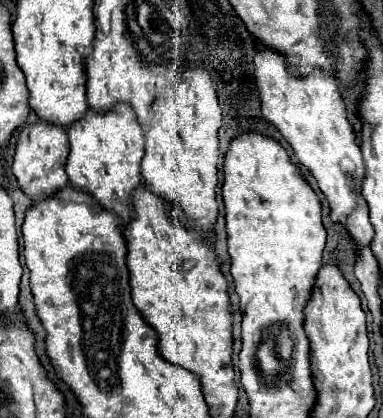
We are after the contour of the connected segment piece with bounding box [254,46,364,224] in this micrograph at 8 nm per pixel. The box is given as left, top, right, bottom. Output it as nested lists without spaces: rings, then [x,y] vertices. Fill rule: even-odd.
[[[264,46],[256,48],[254,66],[264,118],[280,130],[284,140],[292,146],[298,162],[316,178],[318,188],[330,204],[332,222],[344,224],[344,218],[358,208],[356,196],[362,190],[364,162],[354,130],[346,118],[336,78],[324,76],[322,70],[314,70],[308,78],[290,76],[286,58]]]

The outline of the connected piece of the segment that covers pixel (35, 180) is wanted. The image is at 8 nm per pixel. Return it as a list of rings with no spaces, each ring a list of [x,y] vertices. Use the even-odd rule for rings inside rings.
[[[38,120],[36,124],[26,126],[20,132],[12,172],[18,180],[18,186],[32,202],[40,202],[42,198],[54,196],[68,184],[68,176],[64,172],[68,152],[70,152],[68,150],[68,134],[60,126],[52,126],[52,124]]]

